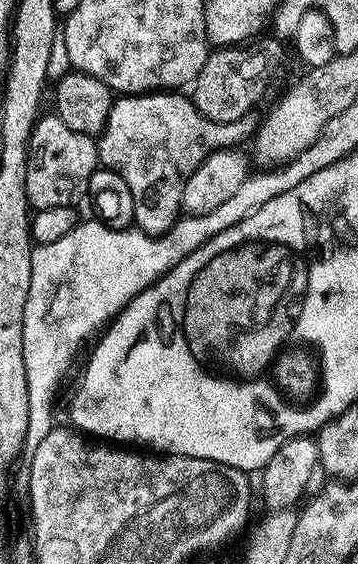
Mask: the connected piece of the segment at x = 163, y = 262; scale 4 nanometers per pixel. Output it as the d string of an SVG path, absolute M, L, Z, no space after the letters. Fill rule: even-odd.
M310 145L283 166L260 170L257 176L250 174L241 188L218 206L218 210L210 210L210 214L201 216L185 215L162 236L148 236L132 228L114 230L89 218L85 224L84 221L77 223L66 238L33 247L32 277L23 323L23 353L30 400L27 443L37 448L42 438L50 434L54 427L52 403L56 400L56 383L67 374L76 351L95 328L103 329L138 293L155 284L207 240L222 234L222 230L230 230L230 226L242 222L242 218L250 218L250 214L266 206L270 198L294 190L298 182L306 182L310 174L318 174L318 170L330 166L330 158L322 156L324 152Z

